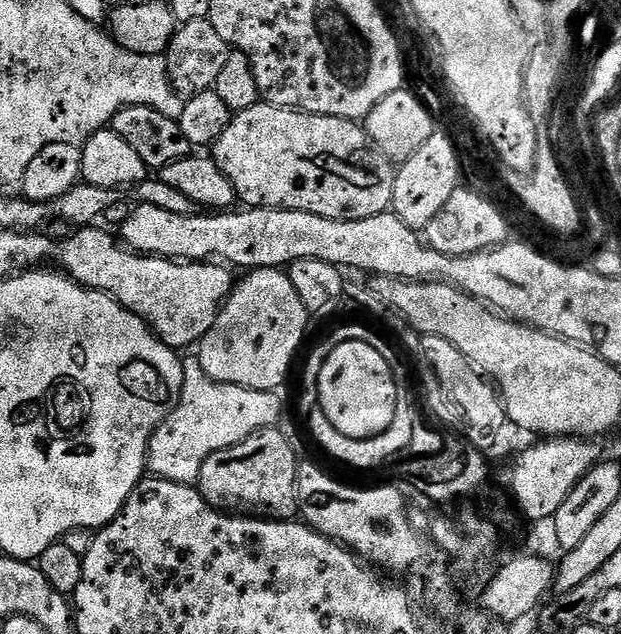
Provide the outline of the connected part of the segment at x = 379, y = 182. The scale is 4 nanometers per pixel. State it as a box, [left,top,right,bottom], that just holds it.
[212,101,395,221]

